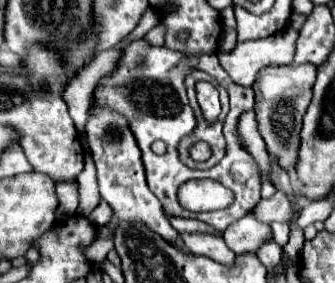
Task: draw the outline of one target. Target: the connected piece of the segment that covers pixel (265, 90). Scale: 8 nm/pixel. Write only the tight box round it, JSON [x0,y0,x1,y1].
[254,64,316,172]

